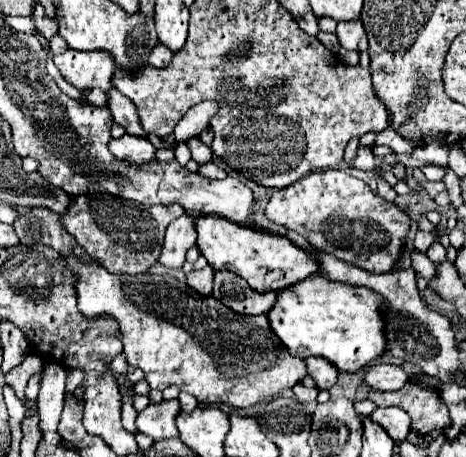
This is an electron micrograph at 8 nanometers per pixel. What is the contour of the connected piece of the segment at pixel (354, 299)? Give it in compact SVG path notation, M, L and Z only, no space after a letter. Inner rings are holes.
M314 275L276 295L278 299L266 317L290 355L300 359L324 357L338 371L354 373L386 351L384 323L380 315L382 299L380 295L374 295L374 291Z

